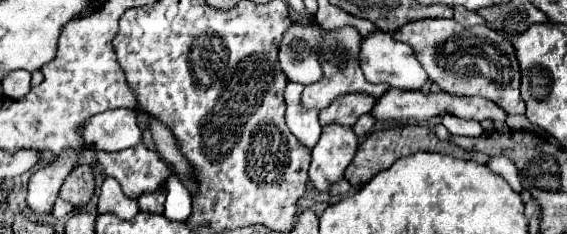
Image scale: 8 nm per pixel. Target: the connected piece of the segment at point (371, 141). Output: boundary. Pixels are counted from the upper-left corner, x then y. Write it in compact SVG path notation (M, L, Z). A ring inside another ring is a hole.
M401 127L401 129L385 129L385 131L375 131L371 133L357 149L355 159L349 163L347 171L345 171L345 179L353 185L353 187L363 187L371 177L375 177L379 171L389 169L399 157L407 157L411 153L417 151L429 151L429 153L445 153L451 157L459 157L459 159L473 159L477 163L487 163L489 157L485 157L483 153L475 153L475 151L465 151L459 145L453 145L449 141L441 141L431 129L427 127Z

